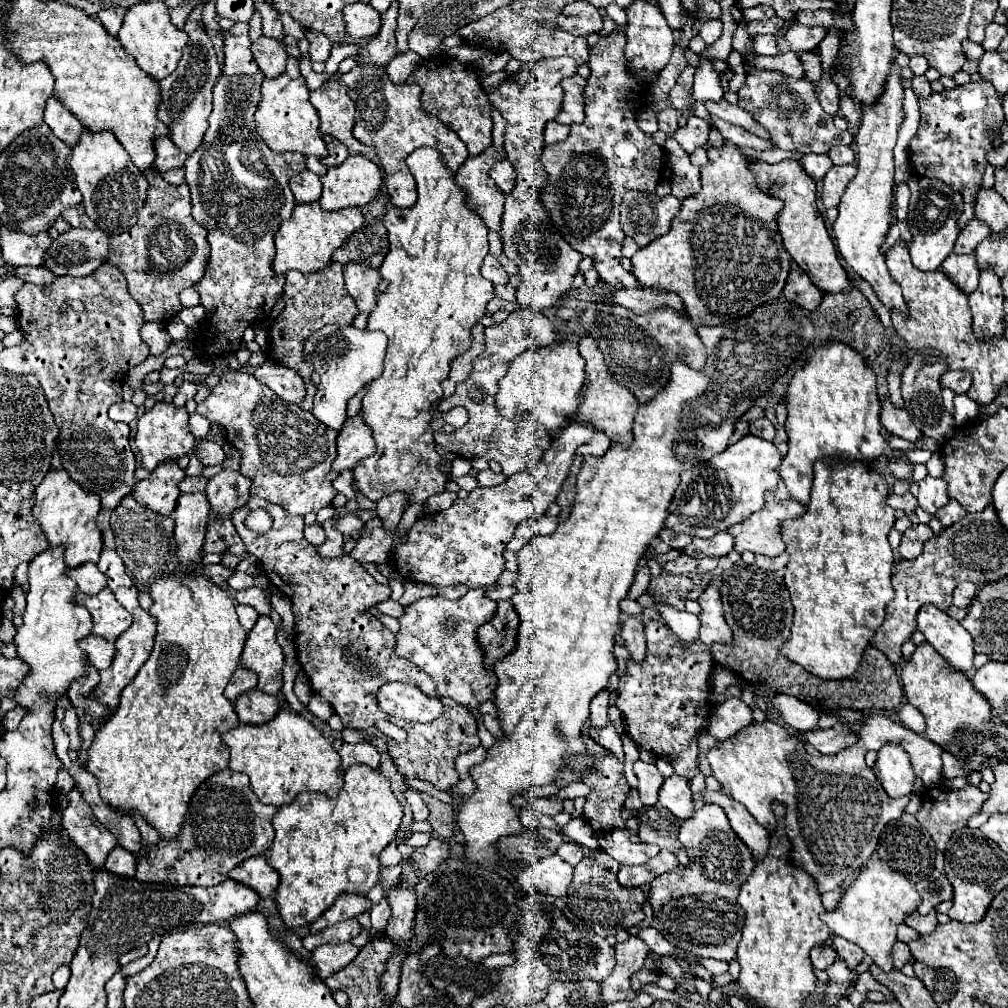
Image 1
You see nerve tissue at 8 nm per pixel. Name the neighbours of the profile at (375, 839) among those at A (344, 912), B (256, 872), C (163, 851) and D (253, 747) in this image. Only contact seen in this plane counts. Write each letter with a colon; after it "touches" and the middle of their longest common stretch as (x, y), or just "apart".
A: touches (333, 903)
B: touches (275, 869)
C: touches (273, 829)
D: touches (317, 792)

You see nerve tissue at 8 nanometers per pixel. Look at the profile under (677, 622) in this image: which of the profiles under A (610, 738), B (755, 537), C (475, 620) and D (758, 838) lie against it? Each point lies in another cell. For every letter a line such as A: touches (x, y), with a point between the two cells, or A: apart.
A: apart
B: apart
C: apart
D: apart

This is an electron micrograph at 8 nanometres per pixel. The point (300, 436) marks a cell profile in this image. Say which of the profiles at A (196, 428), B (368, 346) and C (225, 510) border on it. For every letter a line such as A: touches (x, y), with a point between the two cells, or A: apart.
A: touches (204, 417)
B: touches (323, 423)
C: touches (248, 480)

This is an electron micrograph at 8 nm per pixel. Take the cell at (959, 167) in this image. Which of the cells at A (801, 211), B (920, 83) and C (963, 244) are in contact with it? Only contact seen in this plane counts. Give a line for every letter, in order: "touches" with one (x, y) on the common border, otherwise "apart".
A: apart
B: touches (927, 96)
C: touches (967, 222)

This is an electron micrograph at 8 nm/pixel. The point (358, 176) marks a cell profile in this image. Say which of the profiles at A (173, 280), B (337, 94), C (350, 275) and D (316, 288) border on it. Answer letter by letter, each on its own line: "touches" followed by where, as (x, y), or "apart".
A: apart
B: touches (362, 154)
C: apart
D: apart

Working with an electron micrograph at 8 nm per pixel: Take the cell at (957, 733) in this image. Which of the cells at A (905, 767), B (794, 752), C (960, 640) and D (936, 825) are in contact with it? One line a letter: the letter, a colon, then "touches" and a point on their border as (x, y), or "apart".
A: apart
B: touches (934, 741)
C: touches (944, 659)
D: apart

